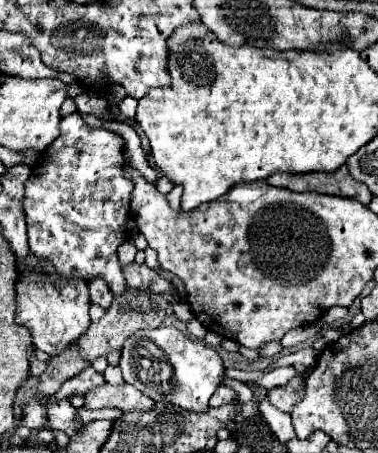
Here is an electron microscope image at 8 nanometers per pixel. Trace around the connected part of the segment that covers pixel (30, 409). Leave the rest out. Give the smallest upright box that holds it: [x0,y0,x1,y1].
[21,400,45,428]

